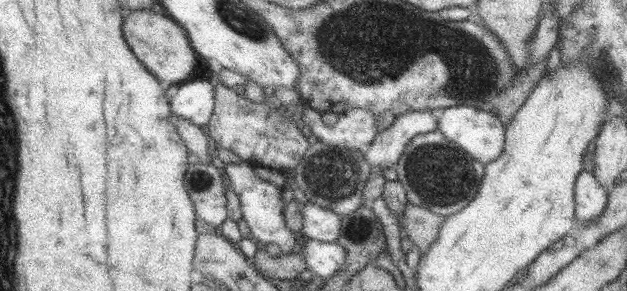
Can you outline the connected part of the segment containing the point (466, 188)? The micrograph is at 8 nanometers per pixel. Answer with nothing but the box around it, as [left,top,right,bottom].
[393,129,484,218]

